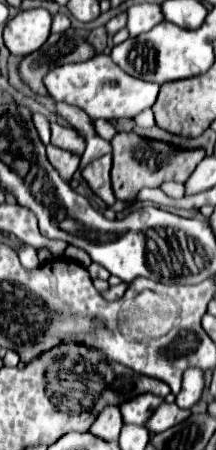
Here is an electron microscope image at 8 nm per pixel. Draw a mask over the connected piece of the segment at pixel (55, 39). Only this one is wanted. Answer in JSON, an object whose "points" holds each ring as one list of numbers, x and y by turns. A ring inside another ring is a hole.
{"points":[[70,27,68,31,52,33,40,51,26,55,18,65,18,73,20,79,32,89,32,93,48,95,44,87,44,75,50,69,64,63,88,61,92,57,96,57,94,47,76,29]]}

